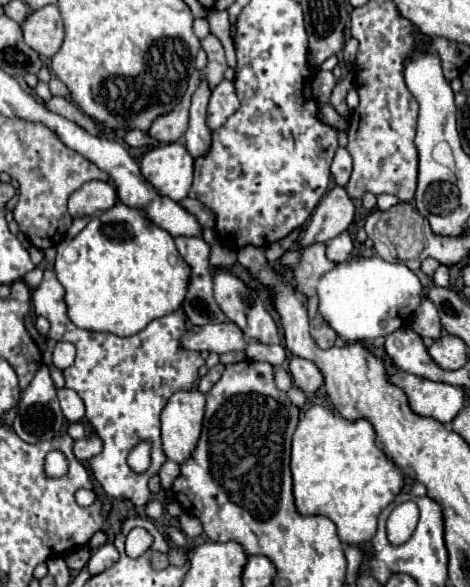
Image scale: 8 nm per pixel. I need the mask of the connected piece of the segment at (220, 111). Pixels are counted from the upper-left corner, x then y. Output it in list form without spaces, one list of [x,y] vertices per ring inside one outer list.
[[[221,81],[209,99],[207,107],[207,125],[211,129],[219,129],[235,111],[239,109],[239,97],[235,93],[233,81]]]

